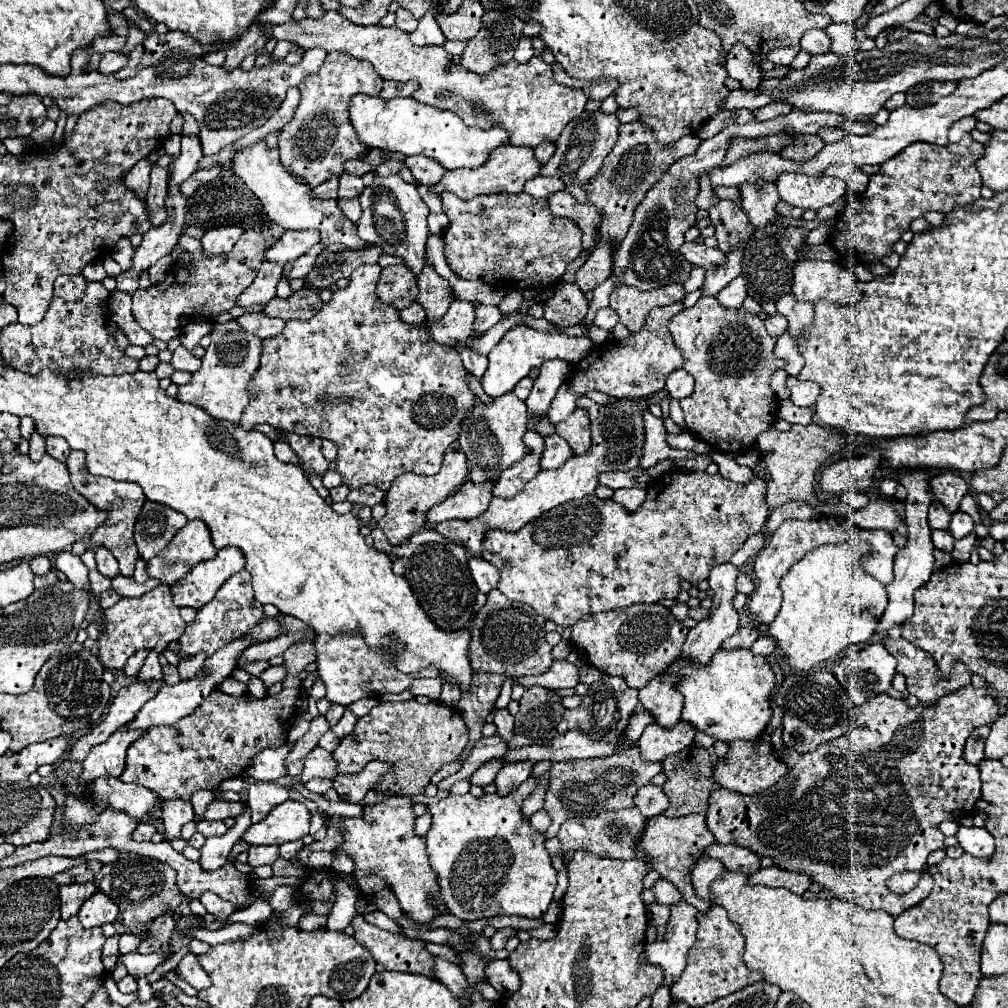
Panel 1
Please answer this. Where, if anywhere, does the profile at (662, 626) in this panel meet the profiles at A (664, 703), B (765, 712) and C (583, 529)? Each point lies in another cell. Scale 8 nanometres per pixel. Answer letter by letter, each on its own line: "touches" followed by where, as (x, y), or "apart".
A: touches (651, 678)
B: touches (673, 662)
C: touches (613, 609)

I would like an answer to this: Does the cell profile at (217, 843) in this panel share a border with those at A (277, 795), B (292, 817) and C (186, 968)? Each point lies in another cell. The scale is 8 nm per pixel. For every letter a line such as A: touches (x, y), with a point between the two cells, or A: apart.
A: touches (250, 815)
B: touches (247, 829)
C: apart

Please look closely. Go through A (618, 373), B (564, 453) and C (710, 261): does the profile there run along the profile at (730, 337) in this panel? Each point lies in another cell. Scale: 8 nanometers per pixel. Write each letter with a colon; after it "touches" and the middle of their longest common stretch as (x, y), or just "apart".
A: touches (673, 337)
B: apart
C: apart

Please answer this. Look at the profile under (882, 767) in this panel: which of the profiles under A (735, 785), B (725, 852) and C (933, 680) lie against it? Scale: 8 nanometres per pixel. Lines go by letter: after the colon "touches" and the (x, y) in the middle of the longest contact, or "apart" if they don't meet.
A: touches (763, 790)
B: touches (738, 845)
C: touches (944, 697)

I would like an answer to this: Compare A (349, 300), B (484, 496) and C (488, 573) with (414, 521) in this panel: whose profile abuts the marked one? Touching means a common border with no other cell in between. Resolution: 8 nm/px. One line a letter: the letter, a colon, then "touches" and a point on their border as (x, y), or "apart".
A: touches (423, 474)
B: touches (441, 502)
C: apart

